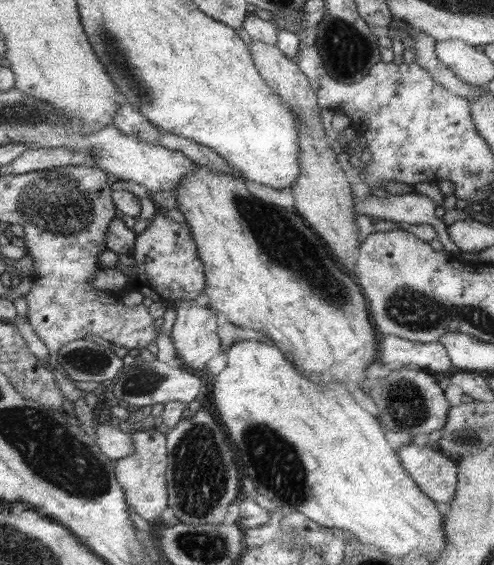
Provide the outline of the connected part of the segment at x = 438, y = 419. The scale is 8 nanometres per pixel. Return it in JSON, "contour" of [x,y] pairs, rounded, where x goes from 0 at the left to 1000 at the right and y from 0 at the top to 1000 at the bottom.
{"contour":[[[812,648],[789,655],[779,665],[757,669],[743,683],[743,699],[763,722],[761,742],[796,765],[822,765],[850,775],[872,761],[893,761],[897,750],[903,750],[909,715],[897,704],[897,694],[881,680],[881,673],[852,653]]]}

